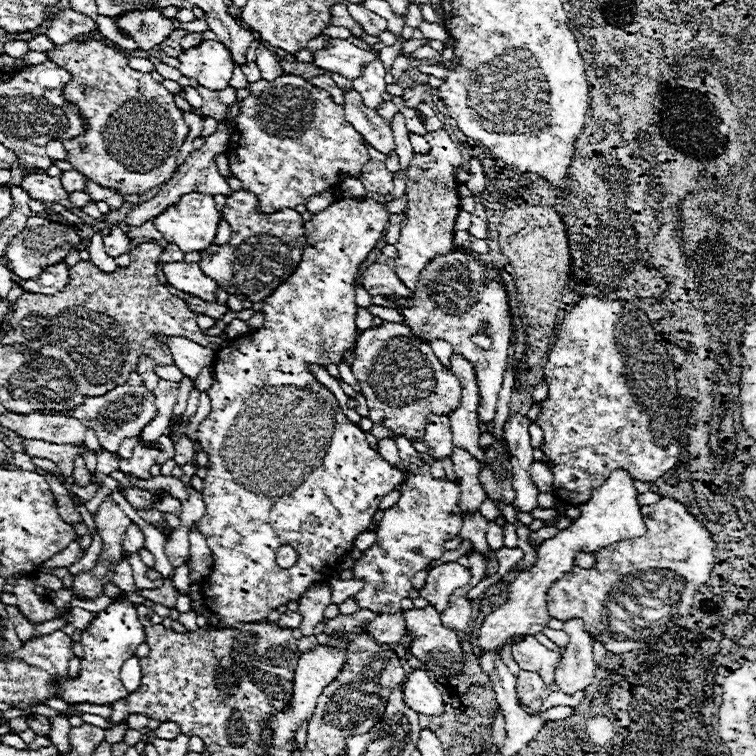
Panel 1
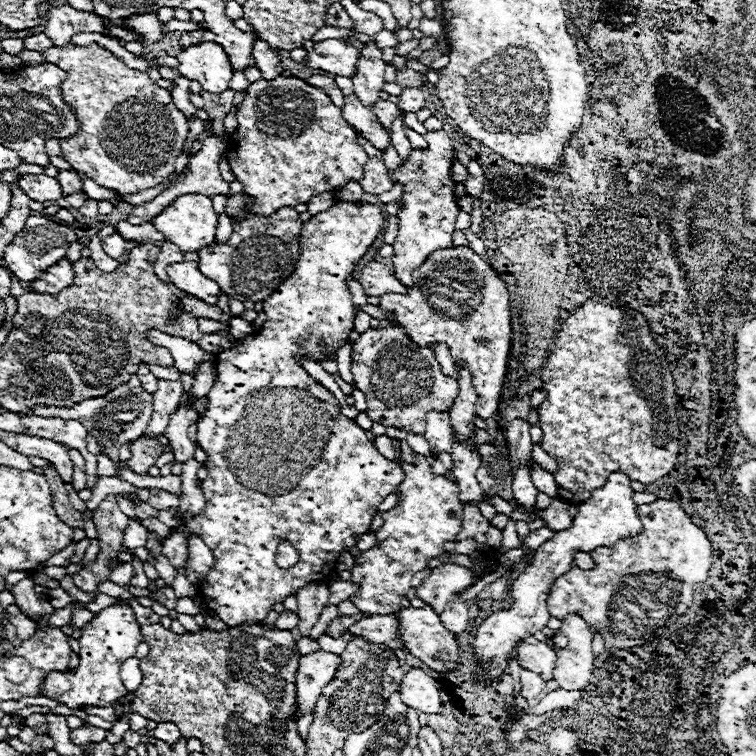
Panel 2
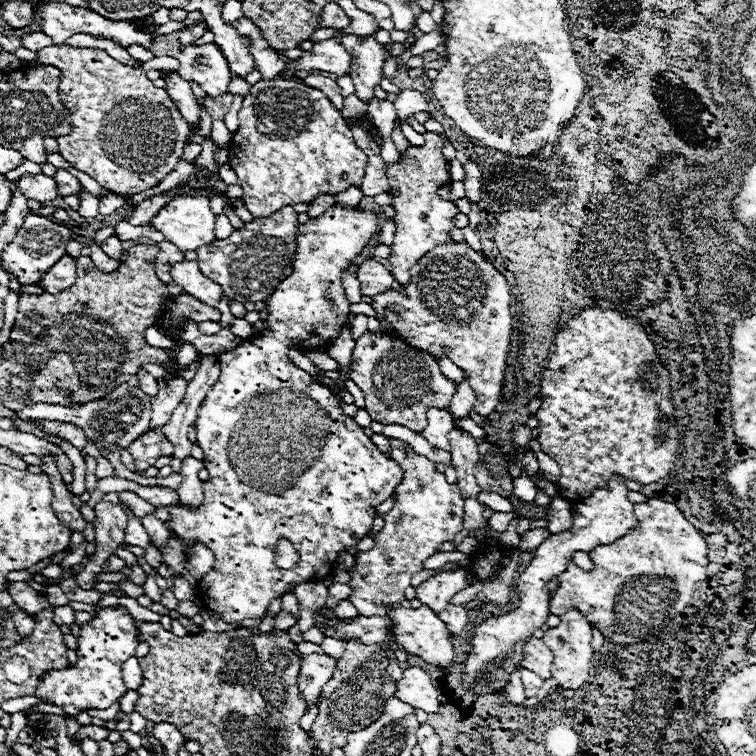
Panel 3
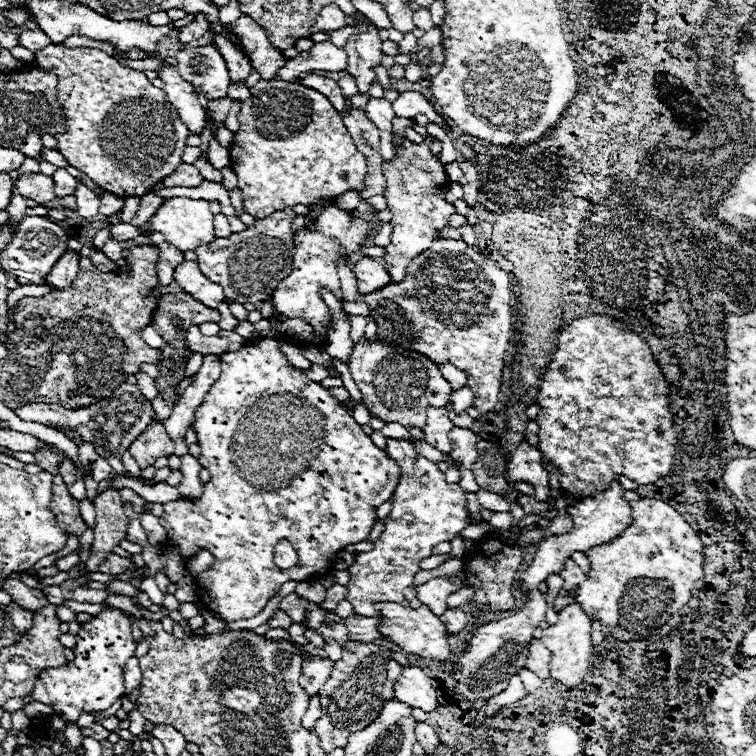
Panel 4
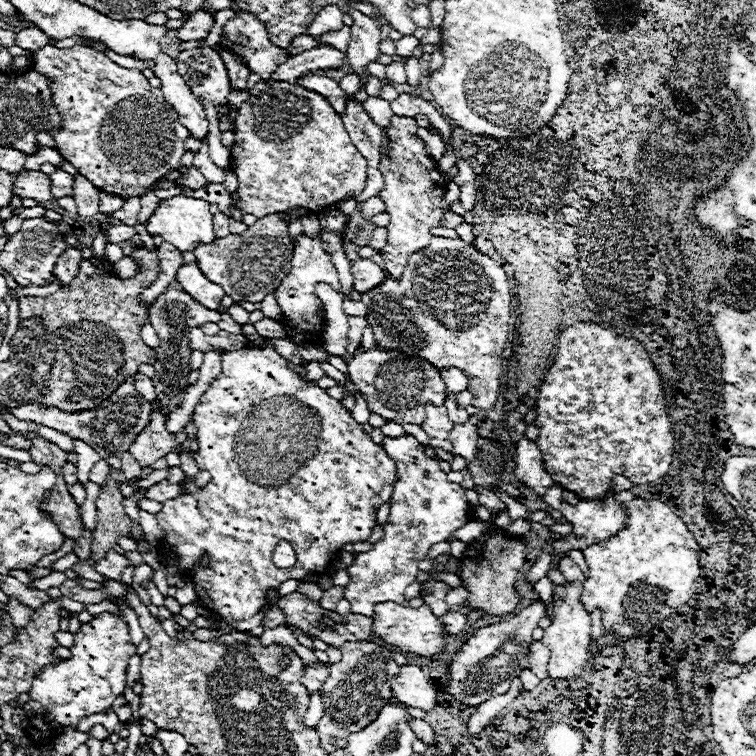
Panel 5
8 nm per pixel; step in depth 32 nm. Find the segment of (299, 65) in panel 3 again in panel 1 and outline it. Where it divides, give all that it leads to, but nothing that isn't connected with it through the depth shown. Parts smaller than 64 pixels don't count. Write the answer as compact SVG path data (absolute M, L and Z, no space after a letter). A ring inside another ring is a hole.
M330 40L330 44L324 50L316 50L314 54L314 66L324 68L328 72L346 76L348 80L354 80L360 76L362 64L374 60L372 54L366 50L350 44L348 40Z

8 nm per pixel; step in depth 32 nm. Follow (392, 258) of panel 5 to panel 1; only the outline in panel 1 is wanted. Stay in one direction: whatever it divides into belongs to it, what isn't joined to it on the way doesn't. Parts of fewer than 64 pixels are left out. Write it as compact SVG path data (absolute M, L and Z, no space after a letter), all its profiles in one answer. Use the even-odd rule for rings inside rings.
M446 130L428 132L428 142L430 142L428 154L414 154L410 166L406 168L408 208L404 210L398 244L394 244L398 250L398 258L394 258L396 264L394 272L410 290L416 288L418 272L426 266L430 258L454 248L452 234L456 216L460 212L460 200L456 194L456 180L454 180L454 168L462 164L460 150L456 148Z

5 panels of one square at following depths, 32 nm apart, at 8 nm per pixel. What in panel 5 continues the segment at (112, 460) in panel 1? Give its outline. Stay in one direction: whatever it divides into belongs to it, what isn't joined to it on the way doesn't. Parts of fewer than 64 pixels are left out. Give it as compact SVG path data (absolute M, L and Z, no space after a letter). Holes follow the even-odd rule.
M100 460L100 462L92 468L92 472L90 472L90 482L94 482L94 484L104 484L106 476L108 476L108 464L106 464L104 460Z

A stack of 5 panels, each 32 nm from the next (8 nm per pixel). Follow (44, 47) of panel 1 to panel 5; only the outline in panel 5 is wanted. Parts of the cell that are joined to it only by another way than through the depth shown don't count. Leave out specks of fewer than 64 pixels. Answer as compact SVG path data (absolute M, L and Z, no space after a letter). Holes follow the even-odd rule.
M26 28L26 30L20 30L16 34L16 46L24 48L24 50L30 50L30 52L36 52L42 46L46 46L48 40L50 38L40 28Z

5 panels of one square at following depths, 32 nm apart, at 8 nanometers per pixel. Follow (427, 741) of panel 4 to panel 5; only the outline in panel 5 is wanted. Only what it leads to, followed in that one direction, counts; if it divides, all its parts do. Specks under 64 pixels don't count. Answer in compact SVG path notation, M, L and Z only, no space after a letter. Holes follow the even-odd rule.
M410 718L410 728L414 730L414 734L424 742L424 744L432 744L434 742L434 730L420 718Z

